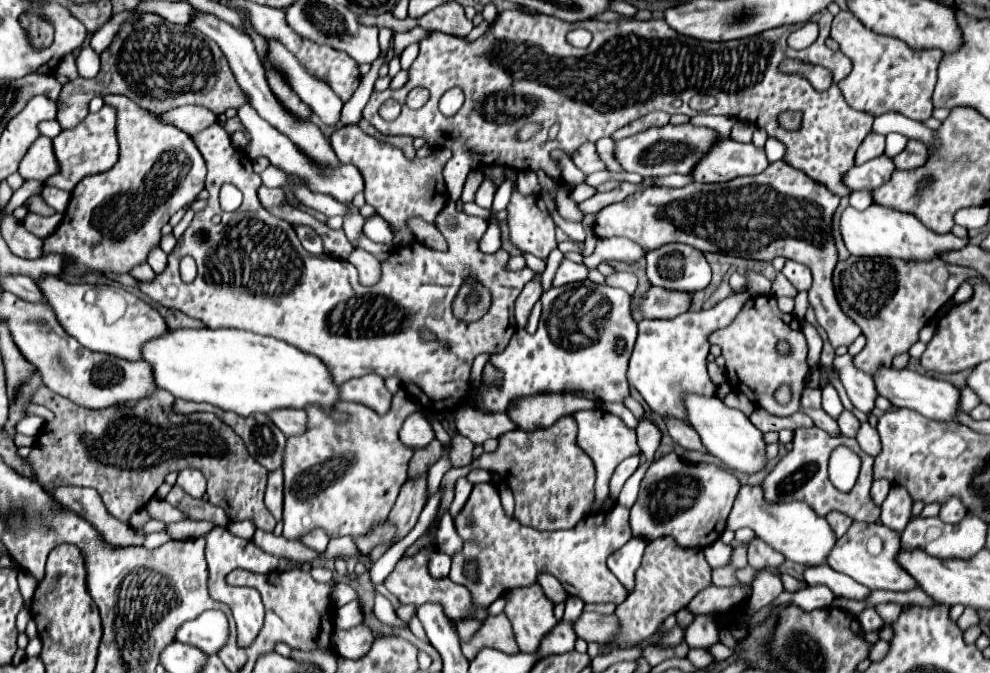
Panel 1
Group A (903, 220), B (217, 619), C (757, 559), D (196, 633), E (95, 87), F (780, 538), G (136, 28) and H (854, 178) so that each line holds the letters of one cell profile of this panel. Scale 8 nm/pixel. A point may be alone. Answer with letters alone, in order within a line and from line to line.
A
B D
C
E G
F
H

